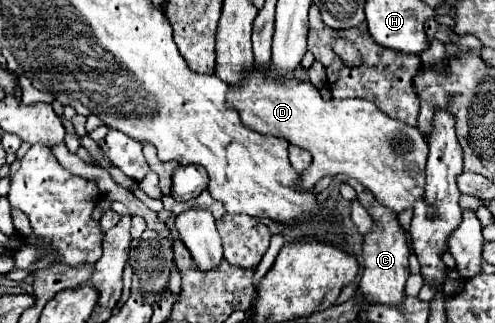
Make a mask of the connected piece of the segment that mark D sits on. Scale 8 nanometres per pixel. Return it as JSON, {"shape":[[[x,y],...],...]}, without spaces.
{"shape":[[[251,71],[247,81],[243,83],[241,89],[229,89],[231,93],[227,95],[227,103],[235,107],[241,115],[241,121],[249,127],[255,129],[263,135],[273,135],[273,137],[283,137],[291,145],[297,145],[301,149],[307,149],[313,155],[313,163],[307,171],[301,173],[299,181],[295,183],[295,189],[299,191],[309,191],[315,187],[319,179],[325,175],[347,175],[357,179],[365,189],[373,193],[373,197],[391,209],[393,213],[401,211],[411,211],[415,207],[415,201],[423,199],[425,193],[425,161],[427,161],[427,141],[419,133],[419,129],[405,125],[403,121],[395,121],[381,113],[371,101],[365,99],[345,99],[345,101],[323,101],[315,85],[311,83],[301,83],[297,79],[285,79],[277,81],[269,77],[267,73],[261,71]]]}

